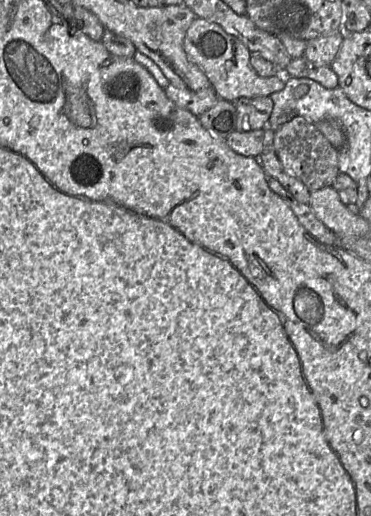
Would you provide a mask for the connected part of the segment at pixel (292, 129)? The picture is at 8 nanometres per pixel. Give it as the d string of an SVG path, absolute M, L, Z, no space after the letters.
M300 115L294 116L275 131L274 148L284 170L302 181L310 192L333 186L340 173L338 150L329 143L314 123Z

